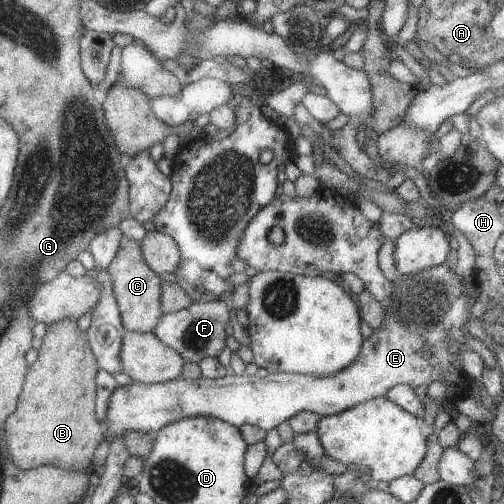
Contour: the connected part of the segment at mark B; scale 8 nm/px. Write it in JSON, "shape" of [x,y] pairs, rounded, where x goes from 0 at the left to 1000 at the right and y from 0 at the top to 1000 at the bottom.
{"shape":[[[125,633],[95,647],[87,685],[77,698],[77,712],[62,726],[38,813],[28,817],[16,841],[28,909],[44,931],[69,931],[81,923],[111,923],[149,937],[185,931],[187,897],[214,863],[210,845],[190,827],[188,817],[190,750],[200,726],[181,688],[177,663],[155,651],[153,635]]]}

